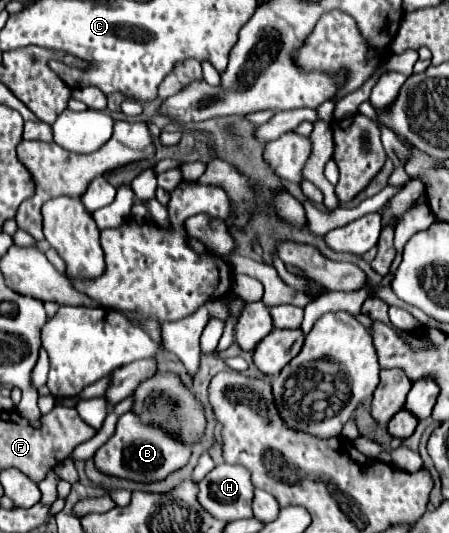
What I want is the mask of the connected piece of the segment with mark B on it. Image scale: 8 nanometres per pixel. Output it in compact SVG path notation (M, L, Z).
M126 412L124 416L120 416L114 436L106 444L102 444L102 448L98 448L94 456L98 470L138 482L162 480L170 472L182 468L188 462L188 458L188 444L182 444L182 440L176 440L168 432L162 432L162 428L154 428L154 424L144 424L142 420L138 420L136 412Z

